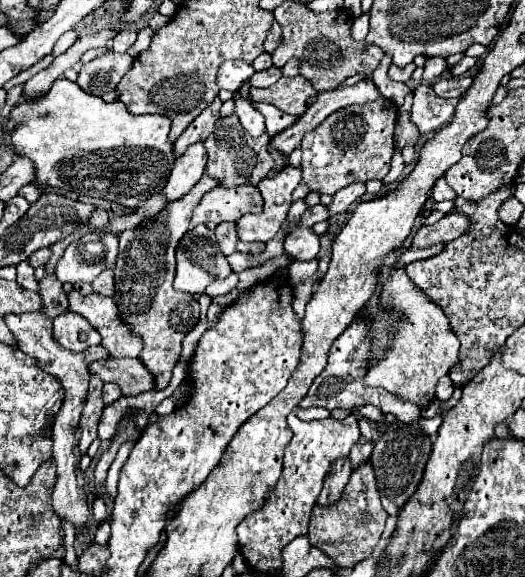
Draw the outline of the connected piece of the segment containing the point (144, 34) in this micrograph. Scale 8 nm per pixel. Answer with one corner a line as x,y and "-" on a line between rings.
147,26
147,28
143,28
141,32
139,32
139,36
137,36
137,40
135,40
135,44
127,50
133,58
139,54
139,52
143,52
143,50
147,50
147,46
149,46
149,42
151,42
151,36
153,36
153,30

